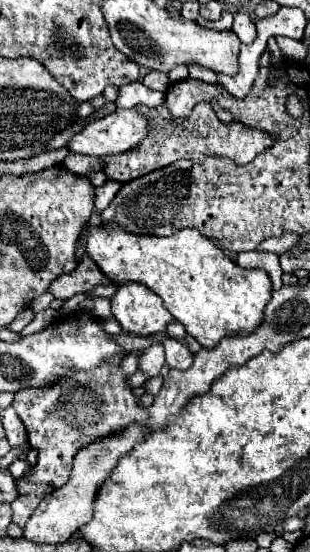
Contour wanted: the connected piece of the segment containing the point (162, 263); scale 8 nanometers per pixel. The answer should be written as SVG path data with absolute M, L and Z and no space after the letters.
M91 227L87 233L87 255L101 267L101 271L115 283L141 283L153 293L157 293L165 309L185 325L187 333L199 341L201 347L213 349L223 337L253 333L263 323L263 309L271 301L271 279L263 269L251 269L251 283L247 281L247 271L243 271L237 263L233 263L219 247L215 247L209 239L205 239L197 229L181 229L171 237L147 237L133 235L121 231L119 227Z

